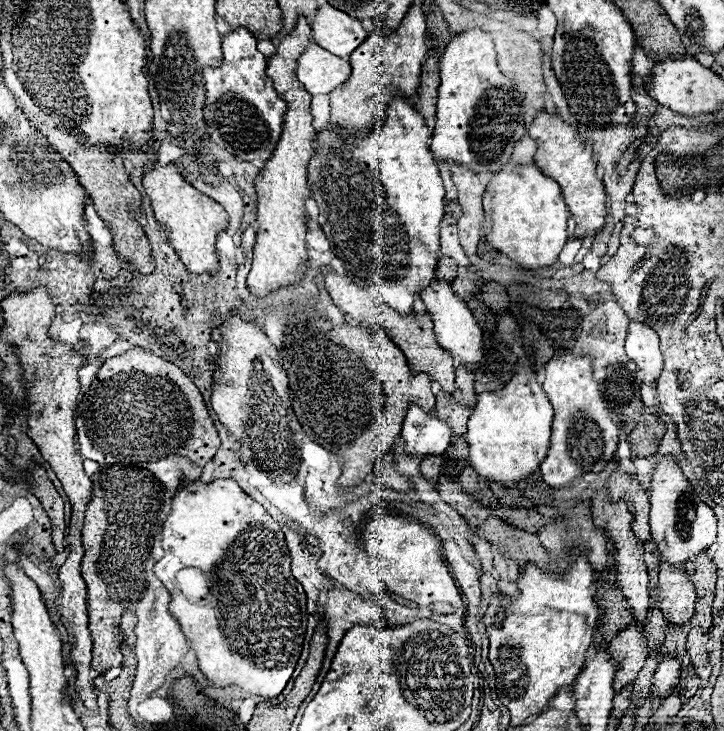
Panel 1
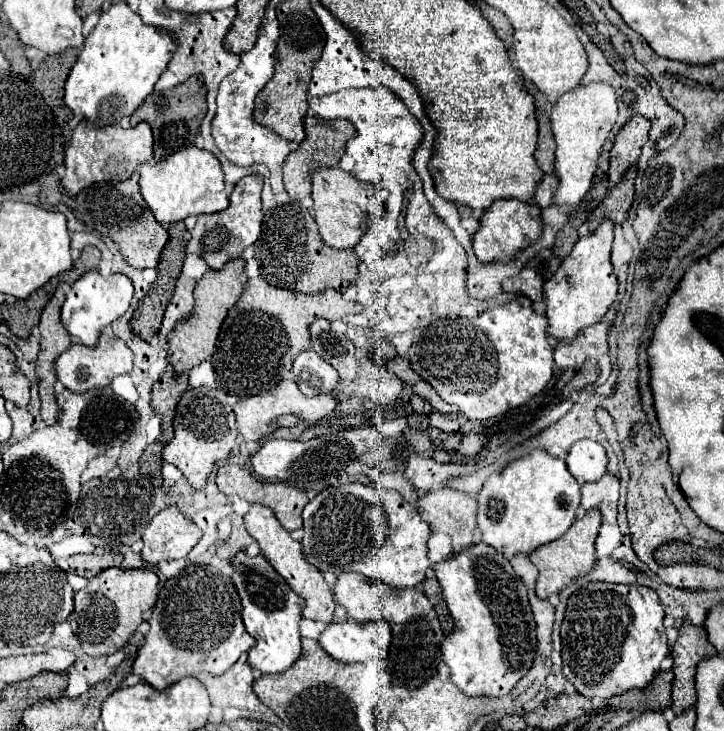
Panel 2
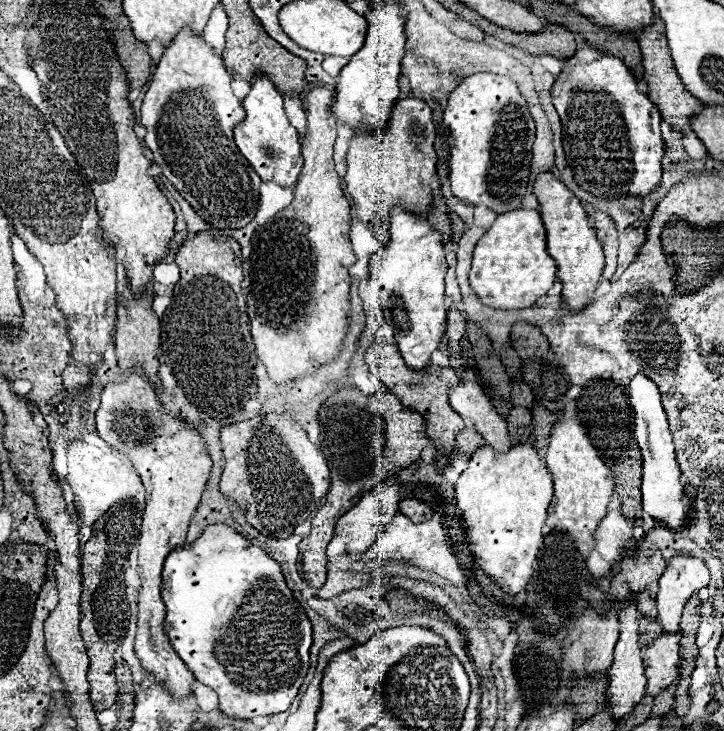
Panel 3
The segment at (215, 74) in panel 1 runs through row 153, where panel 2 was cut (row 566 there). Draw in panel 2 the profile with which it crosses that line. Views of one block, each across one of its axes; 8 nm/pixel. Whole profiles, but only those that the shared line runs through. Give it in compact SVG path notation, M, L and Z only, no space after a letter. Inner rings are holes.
M238 550L236 556L232 558L232 582L236 584L236 590L240 594L242 600L242 620L246 630L256 638L256 644L252 646L252 650L248 652L248 662L262 674L278 674L284 672L286 668L290 668L298 656L300 656L300 630L298 630L298 622L302 618L302 608L304 608L304 598L300 598L288 584L286 580L268 564L268 560L258 554L254 558L250 558L246 554L246 550Z

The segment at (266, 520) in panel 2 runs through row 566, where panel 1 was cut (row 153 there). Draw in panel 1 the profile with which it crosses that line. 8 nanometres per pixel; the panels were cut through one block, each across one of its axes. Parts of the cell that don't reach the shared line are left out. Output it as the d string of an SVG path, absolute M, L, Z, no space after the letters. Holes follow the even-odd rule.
M300 18L294 32L288 34L280 46L276 56L268 62L268 76L274 82L274 88L282 100L288 104L288 112L284 116L284 132L282 138L266 162L264 170L256 176L256 194L258 194L258 224L260 234L254 246L254 262L248 274L250 294L256 298L264 298L272 290L292 286L302 280L308 262L306 248L306 208L304 202L312 196L308 186L308 164L314 156L314 140L316 128L312 126L310 114L310 92L296 78L298 58L304 54L308 44L312 42L312 32L306 18Z

